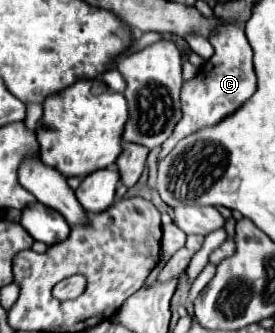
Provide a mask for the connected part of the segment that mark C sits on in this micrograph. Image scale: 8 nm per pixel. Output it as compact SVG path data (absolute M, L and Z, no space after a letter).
M237 24L217 26L213 30L213 34L209 36L209 42L215 48L215 54L201 66L199 74L193 80L183 84L183 88L181 88L183 118L175 126L171 138L163 144L157 160L165 158L169 154L169 150L173 150L173 146L179 142L179 138L195 134L201 128L215 126L223 118L237 112L257 90L257 78L255 78L255 70L253 70L253 50L245 38L243 28Z

